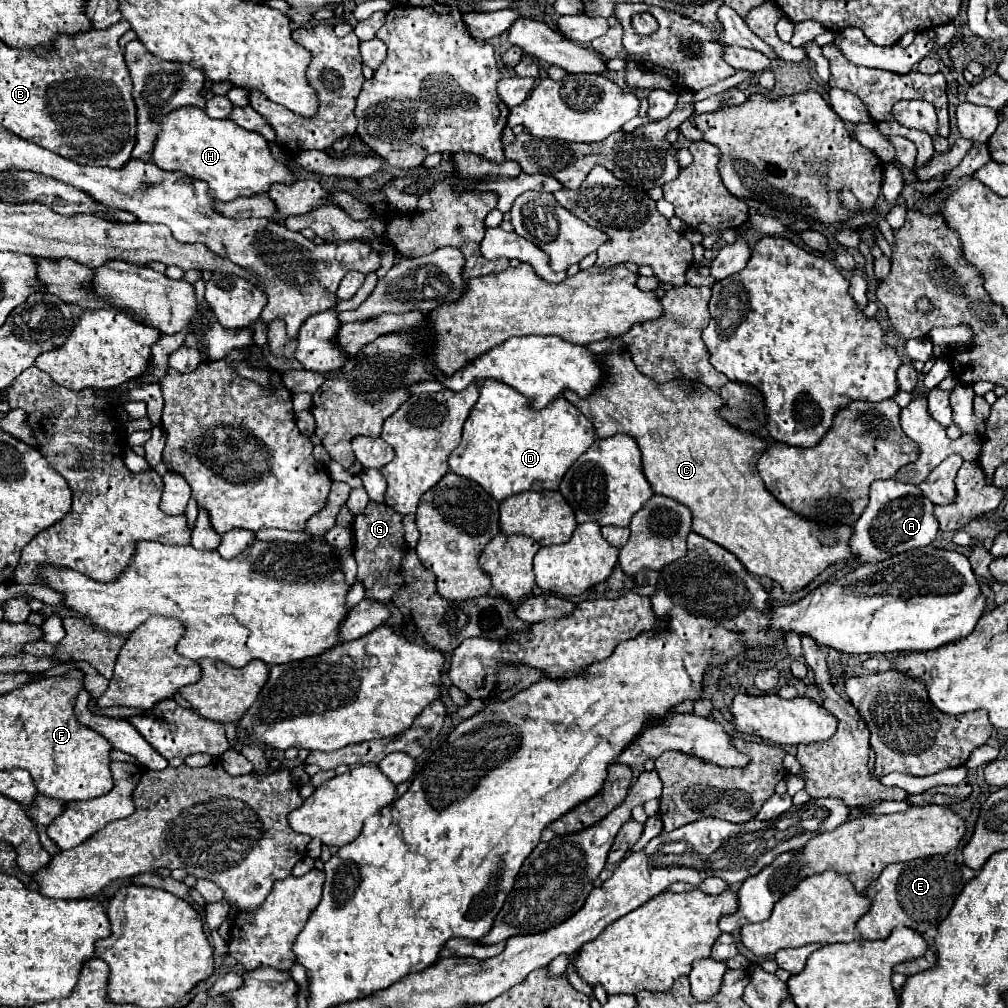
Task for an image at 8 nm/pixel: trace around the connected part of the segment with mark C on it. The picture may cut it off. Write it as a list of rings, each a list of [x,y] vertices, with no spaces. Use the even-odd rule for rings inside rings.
[[[621,347],[597,355],[597,361],[605,371],[603,383],[597,387],[597,393],[581,399],[579,395],[573,395],[573,391],[565,391],[563,397],[567,397],[567,401],[571,401],[581,413],[585,413],[585,417],[593,423],[597,437],[605,439],[617,433],[633,435],[643,453],[643,473],[653,491],[687,505],[693,513],[695,533],[719,543],[721,547],[731,551],[749,573],[765,575],[777,581],[787,593],[801,591],[829,565],[855,557],[849,547],[849,539],[853,533],[851,525],[821,527],[819,523],[793,513],[767,491],[763,479],[755,469],[759,457],[767,449],[767,441],[757,433],[739,431],[729,421],[725,421],[719,415],[719,409],[725,405],[725,401],[717,391],[701,383],[693,383],[685,377],[675,377],[665,385],[655,383],[653,379],[637,371],[629,351],[621,351]],[[685,383],[689,385],[689,389],[683,387]]]

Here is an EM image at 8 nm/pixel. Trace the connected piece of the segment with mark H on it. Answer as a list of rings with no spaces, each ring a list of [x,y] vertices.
[[[181,107],[167,115],[161,123],[161,133],[157,137],[155,149],[153,149],[153,163],[163,171],[181,171],[189,175],[191,179],[201,179],[209,185],[209,191],[219,201],[233,201],[237,197],[253,197],[259,193],[269,193],[269,187],[275,183],[295,183],[295,173],[281,161],[277,161],[269,149],[269,143],[265,137],[245,131],[243,127],[237,127],[229,119],[211,119],[203,109],[197,107]]]

